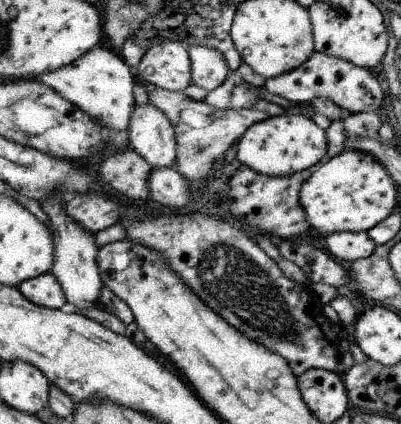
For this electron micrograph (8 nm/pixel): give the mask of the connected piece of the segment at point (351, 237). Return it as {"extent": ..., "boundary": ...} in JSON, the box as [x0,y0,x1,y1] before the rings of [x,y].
{"extent":[325,232,377,266],"boundary":[[[337,232],[325,238],[328,253],[347,266],[369,257],[377,246],[368,232]]]}

